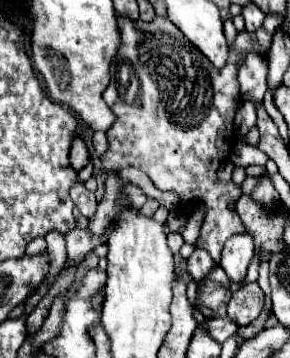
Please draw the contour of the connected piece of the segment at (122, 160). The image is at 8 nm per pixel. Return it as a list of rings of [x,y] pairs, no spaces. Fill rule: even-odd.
[[[118,16],[118,30],[122,36],[118,54],[112,58],[110,64],[110,84],[104,90],[104,100],[110,106],[110,110],[116,114],[116,122],[106,132],[108,136],[108,150],[104,156],[100,156],[104,170],[122,170],[126,166],[138,166],[144,170],[154,186],[158,190],[174,190],[182,196],[182,206],[194,206],[204,202],[206,206],[206,218],[200,230],[200,236],[196,240],[198,248],[204,248],[210,252],[210,256],[220,262],[220,252],[224,242],[244,232],[242,220],[236,212],[228,210],[230,202],[236,202],[240,198],[240,186],[228,182],[222,184],[216,178],[216,172],[220,164],[230,156],[232,152],[232,134],[234,134],[234,116],[240,106],[240,84],[236,80],[238,66],[244,62],[244,56],[248,52],[256,52],[256,40],[248,32],[238,32],[230,52],[228,60],[222,68],[216,68],[198,48],[192,46],[192,42],[168,20],[156,16],[152,22],[132,20]]]

